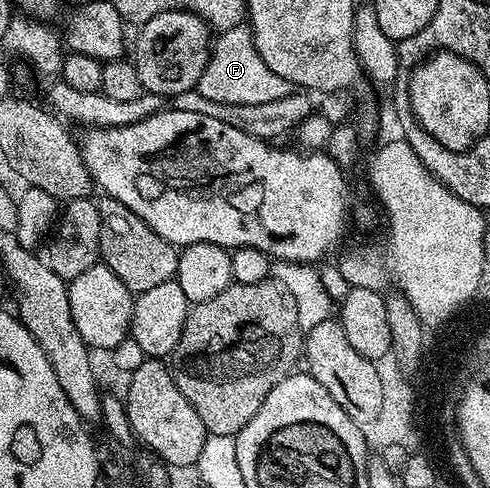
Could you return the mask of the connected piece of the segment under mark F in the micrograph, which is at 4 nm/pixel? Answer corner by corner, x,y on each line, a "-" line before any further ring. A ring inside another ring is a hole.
247,23
220,32
213,41
206,68
196,89
204,98
230,105
254,105
284,98
294,91
289,80
270,70
263,61

